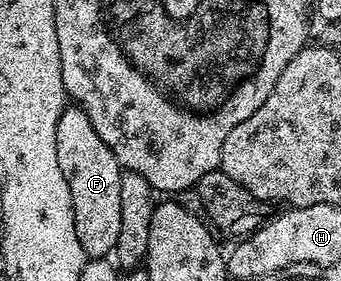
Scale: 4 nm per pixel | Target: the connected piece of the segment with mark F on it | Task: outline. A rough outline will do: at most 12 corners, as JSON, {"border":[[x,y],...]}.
{"border":[[66,105],[55,156],[86,259],[119,240],[123,171],[87,112]]}

